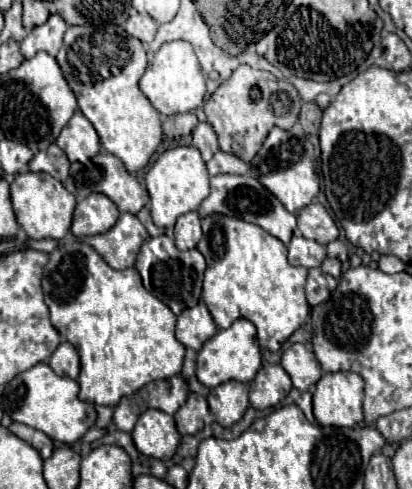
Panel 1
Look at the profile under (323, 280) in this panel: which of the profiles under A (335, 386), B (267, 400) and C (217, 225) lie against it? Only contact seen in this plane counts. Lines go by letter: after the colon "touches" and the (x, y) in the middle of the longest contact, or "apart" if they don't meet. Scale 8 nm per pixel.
A: apart
B: apart
C: touches (305, 291)

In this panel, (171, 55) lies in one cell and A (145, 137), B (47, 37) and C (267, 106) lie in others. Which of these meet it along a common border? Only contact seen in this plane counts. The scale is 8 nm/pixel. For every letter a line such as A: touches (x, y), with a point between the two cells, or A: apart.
A: touches (146, 95)
B: apart
C: touches (205, 99)

